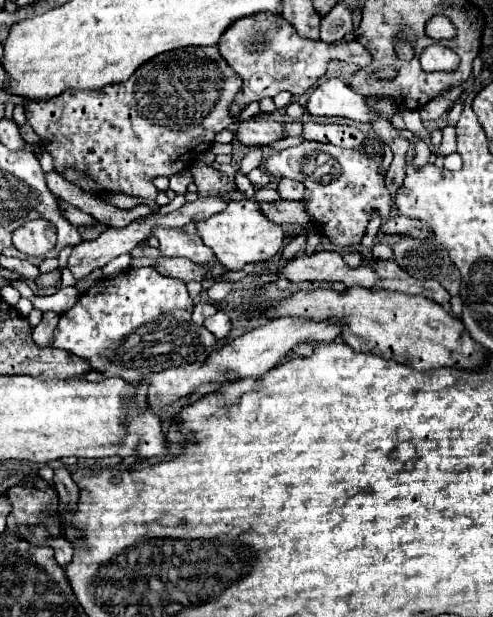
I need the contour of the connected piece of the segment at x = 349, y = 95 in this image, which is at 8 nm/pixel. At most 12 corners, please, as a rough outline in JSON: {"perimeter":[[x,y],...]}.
{"perimeter":[[329,79],[313,91],[311,115],[373,119],[363,95]]}

